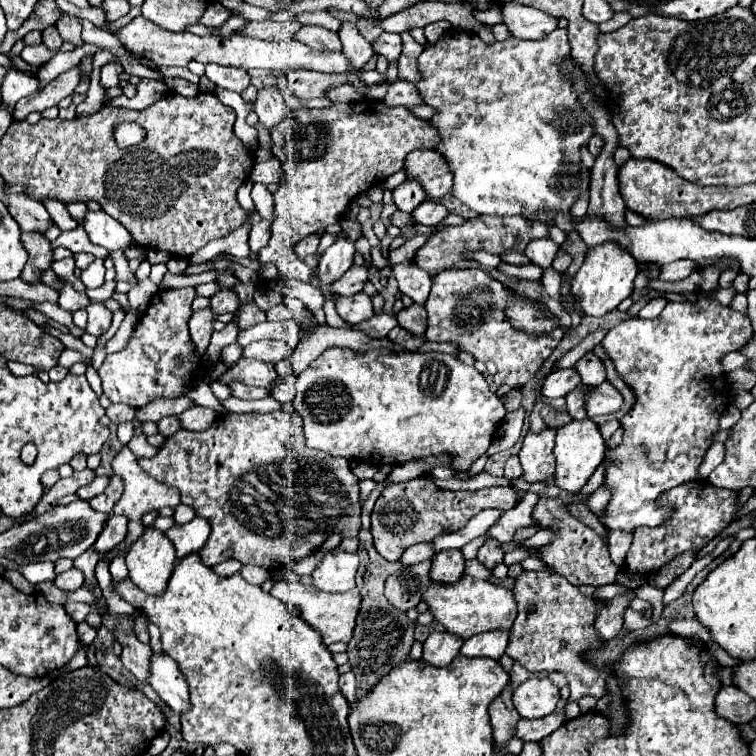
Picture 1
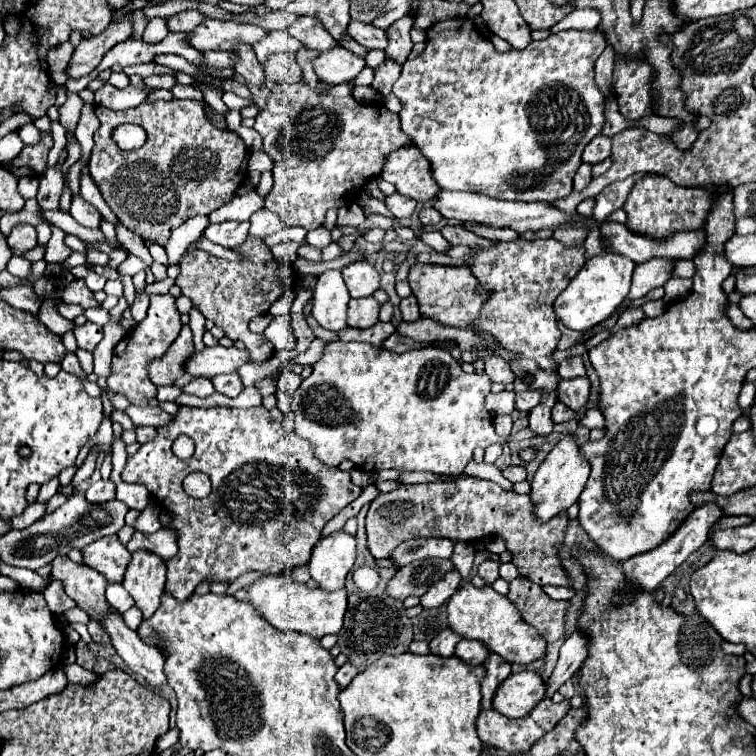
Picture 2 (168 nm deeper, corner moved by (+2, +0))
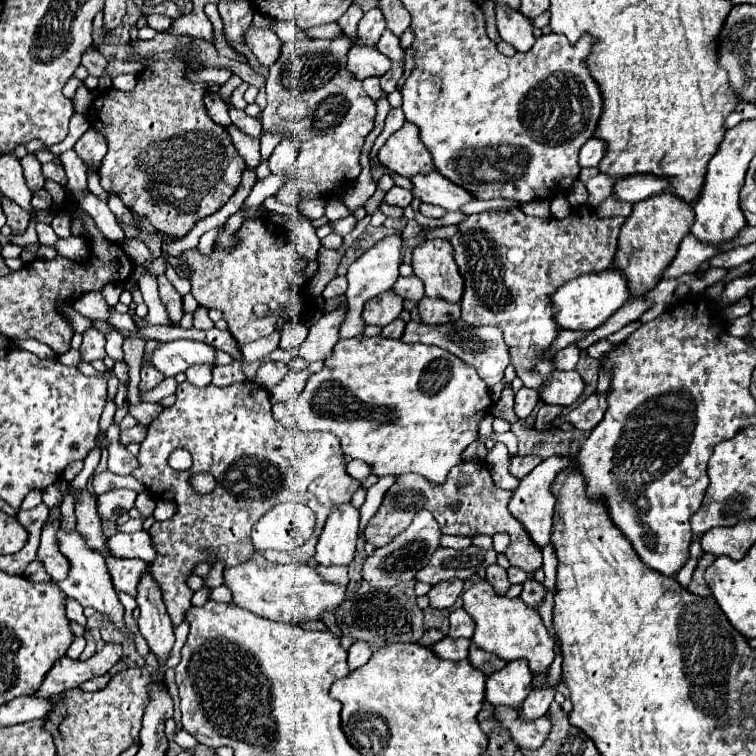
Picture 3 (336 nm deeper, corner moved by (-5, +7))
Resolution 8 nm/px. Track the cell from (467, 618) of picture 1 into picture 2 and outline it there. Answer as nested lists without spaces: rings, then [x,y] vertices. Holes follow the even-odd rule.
[[[471,582],[461,586],[455,596],[447,604],[449,628],[461,634],[463,638],[477,640],[489,648],[491,654],[499,654],[509,664],[531,664],[545,656],[545,640],[541,640],[539,632],[521,620],[515,604],[511,604],[505,596],[497,594],[491,586],[475,588]]]

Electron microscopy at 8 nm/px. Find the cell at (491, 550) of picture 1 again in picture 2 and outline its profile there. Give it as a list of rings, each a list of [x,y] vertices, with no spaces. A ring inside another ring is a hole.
[[[485,560],[481,566],[479,566],[479,570],[477,570],[477,574],[485,580],[485,584],[487,586],[491,586],[497,578],[499,578],[499,562],[493,562],[493,560]]]

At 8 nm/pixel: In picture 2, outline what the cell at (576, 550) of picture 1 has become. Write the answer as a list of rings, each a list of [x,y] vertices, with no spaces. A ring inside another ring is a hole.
[[[455,476],[451,480],[437,480],[437,482],[413,484],[413,486],[399,486],[393,492],[379,494],[371,504],[367,512],[367,546],[373,558],[389,558],[389,554],[409,538],[417,536],[437,536],[437,538],[449,538],[455,542],[475,542],[489,536],[503,536],[507,550],[511,552],[511,562],[517,566],[519,576],[525,576],[529,580],[535,580],[535,584],[555,584],[565,586],[567,576],[559,566],[557,558],[557,546],[563,540],[563,532],[567,528],[567,514],[559,514],[553,520],[541,524],[533,520],[533,504],[529,496],[521,496],[515,492],[503,490],[499,484],[489,480],[479,480],[471,476]]]

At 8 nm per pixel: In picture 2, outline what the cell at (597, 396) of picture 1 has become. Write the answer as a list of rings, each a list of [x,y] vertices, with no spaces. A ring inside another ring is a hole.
[[[573,378],[561,380],[557,390],[557,400],[569,406],[571,410],[581,410],[589,398],[589,380],[587,378]]]

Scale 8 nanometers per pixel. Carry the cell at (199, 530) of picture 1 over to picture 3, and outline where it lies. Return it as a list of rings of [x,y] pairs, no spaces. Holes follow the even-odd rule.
[[[136,531],[136,533],[116,533],[108,539],[108,549],[116,557],[136,557],[146,563],[152,563],[156,559],[156,545],[152,543],[152,535],[148,531]]]

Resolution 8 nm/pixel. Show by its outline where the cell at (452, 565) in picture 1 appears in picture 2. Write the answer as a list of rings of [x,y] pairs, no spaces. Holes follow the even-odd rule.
[[[459,572],[445,574],[445,578],[441,578],[439,582],[429,586],[429,590],[420,598],[420,605],[423,608],[439,608],[441,604],[445,604],[455,594],[455,590],[459,588],[459,582],[461,582]]]

